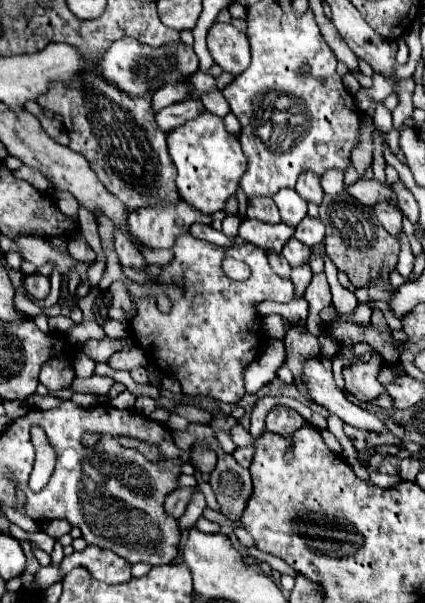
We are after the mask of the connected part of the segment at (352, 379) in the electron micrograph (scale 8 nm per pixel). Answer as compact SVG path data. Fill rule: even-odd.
M337 343L337 355L351 361L349 367L343 367L345 377L345 391L353 395L361 403L373 403L379 395L387 393L385 387L379 383L379 371L385 367L385 359L379 351L371 349L369 361L363 361L355 355L351 345Z

